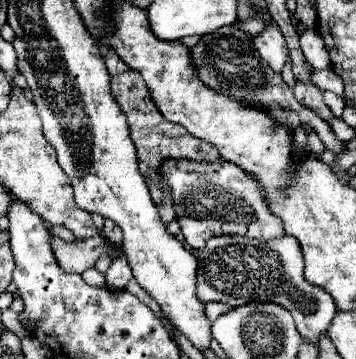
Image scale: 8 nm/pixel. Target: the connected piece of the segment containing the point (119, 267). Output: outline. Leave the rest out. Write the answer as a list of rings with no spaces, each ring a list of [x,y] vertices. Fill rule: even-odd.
[[[118,256],[116,260],[112,260],[108,272],[106,272],[106,282],[110,290],[124,290],[126,284],[132,280],[132,272],[130,272],[130,264],[124,256]]]

